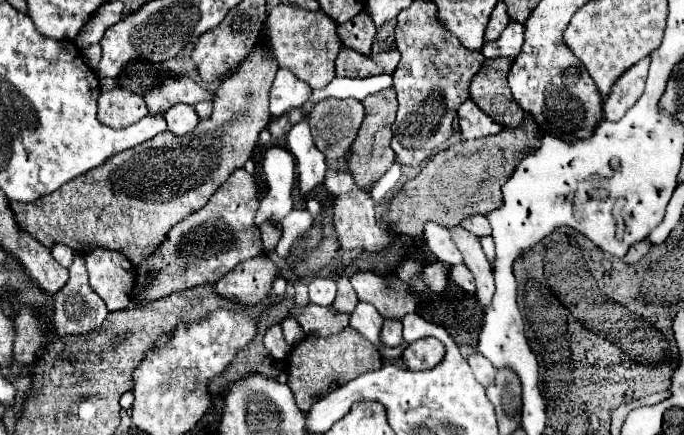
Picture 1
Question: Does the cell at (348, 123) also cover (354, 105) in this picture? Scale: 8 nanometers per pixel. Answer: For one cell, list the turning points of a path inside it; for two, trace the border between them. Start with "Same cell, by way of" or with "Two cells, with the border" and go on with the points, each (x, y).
Same cell, by way of (352, 114)

